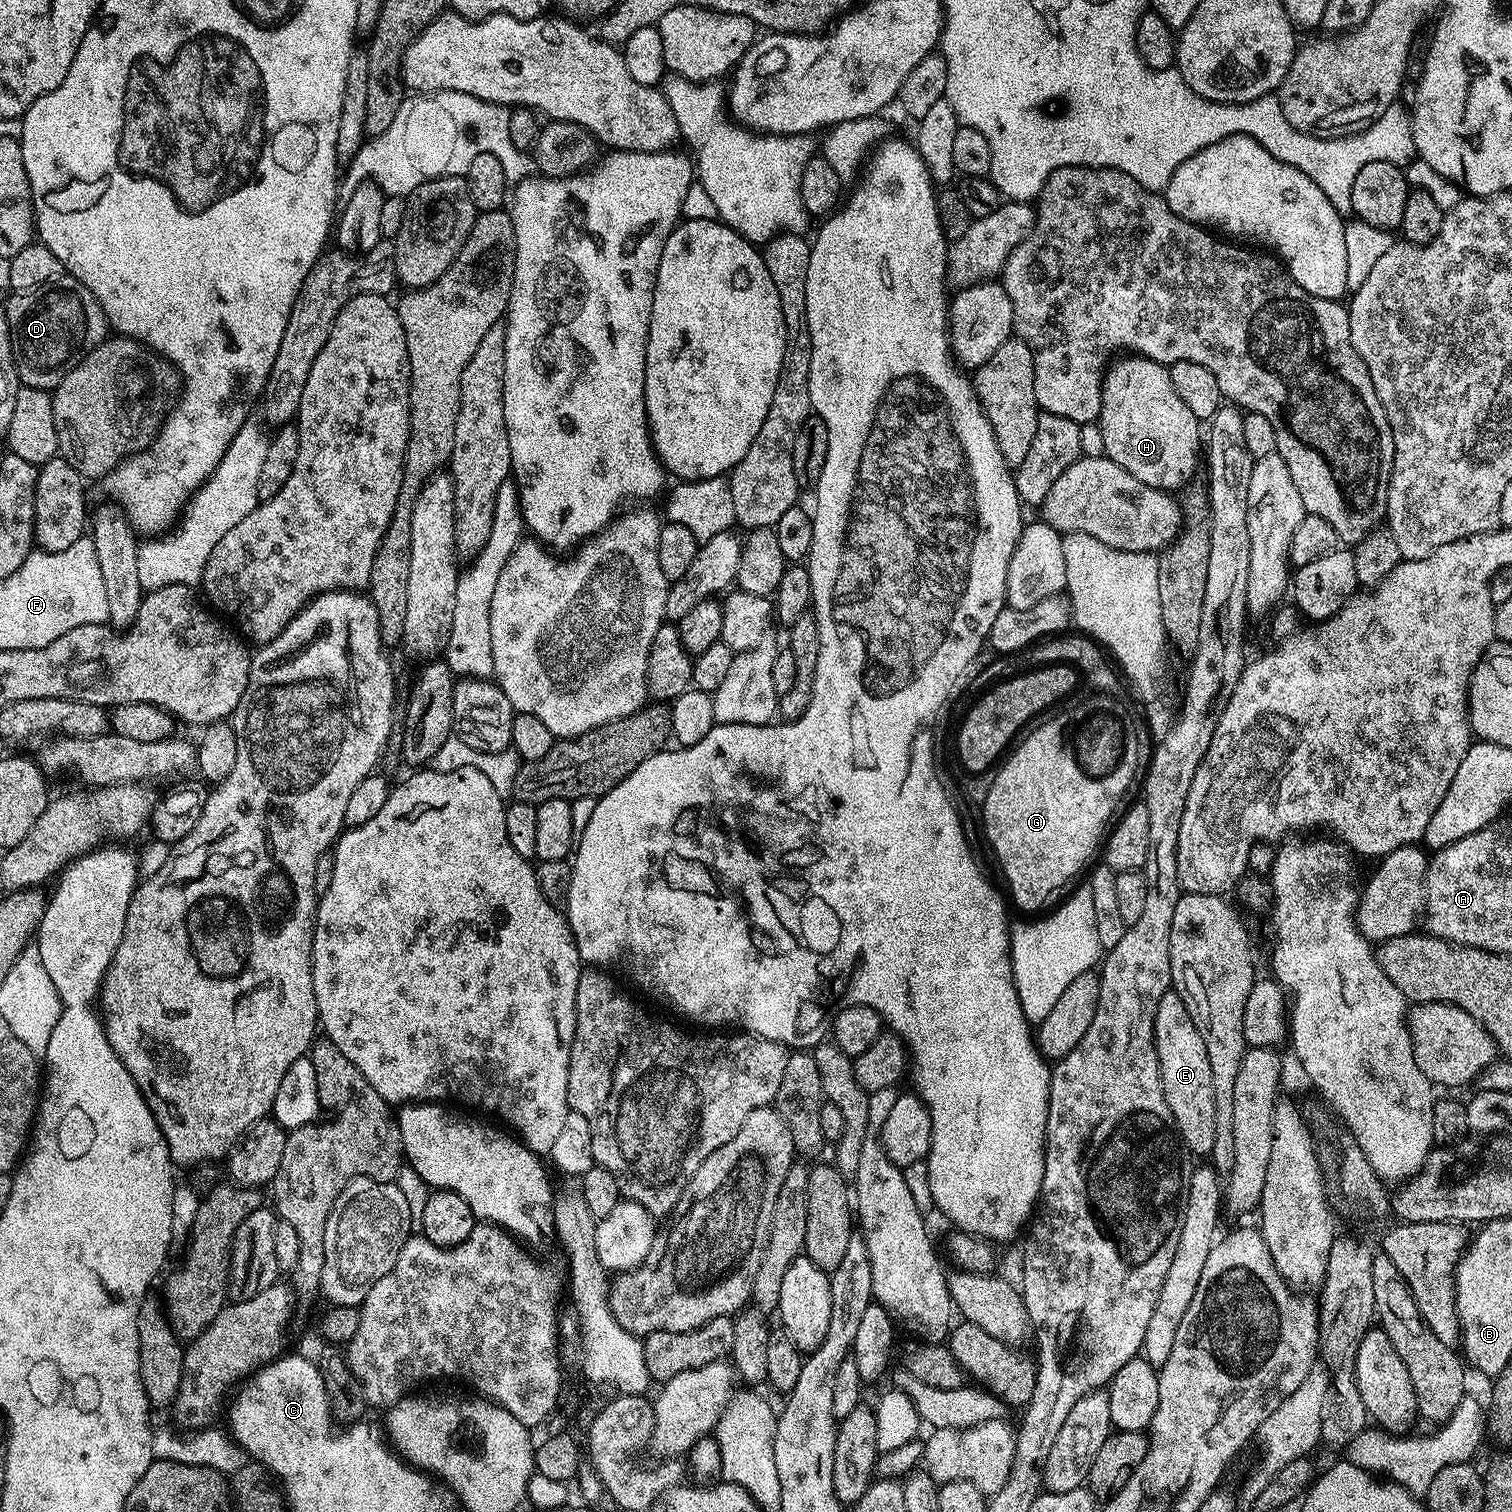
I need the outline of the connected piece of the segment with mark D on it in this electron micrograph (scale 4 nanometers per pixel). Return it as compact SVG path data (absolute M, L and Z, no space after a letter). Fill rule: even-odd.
M75 282L60 283L47 285L36 294L41 296L34 297L29 304L24 304L25 293L20 290L13 291L13 296L6 301L12 353L23 387L55 388L58 382L62 382L69 365L109 339L108 320L94 294Z

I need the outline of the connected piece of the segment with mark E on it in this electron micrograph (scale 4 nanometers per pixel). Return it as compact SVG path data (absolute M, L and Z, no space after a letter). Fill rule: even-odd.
M1169 990L1158 1002L1152 1030L1156 1043L1160 1082L1172 1123L1183 1143L1192 1152L1211 1153L1215 1142L1214 1096L1211 1094L1210 1063L1205 1043L1195 1029L1193 1019L1176 991Z

